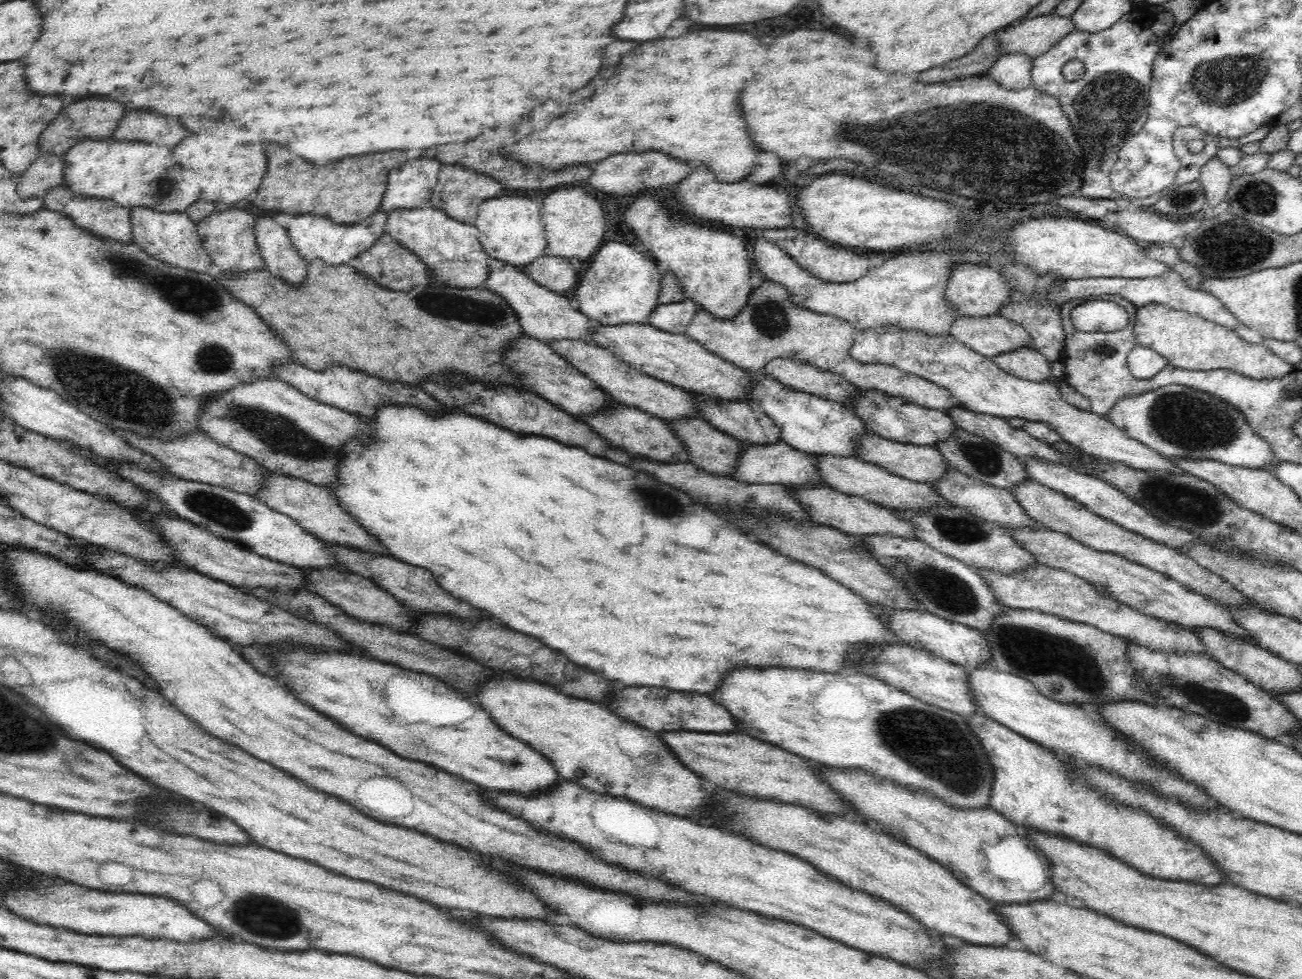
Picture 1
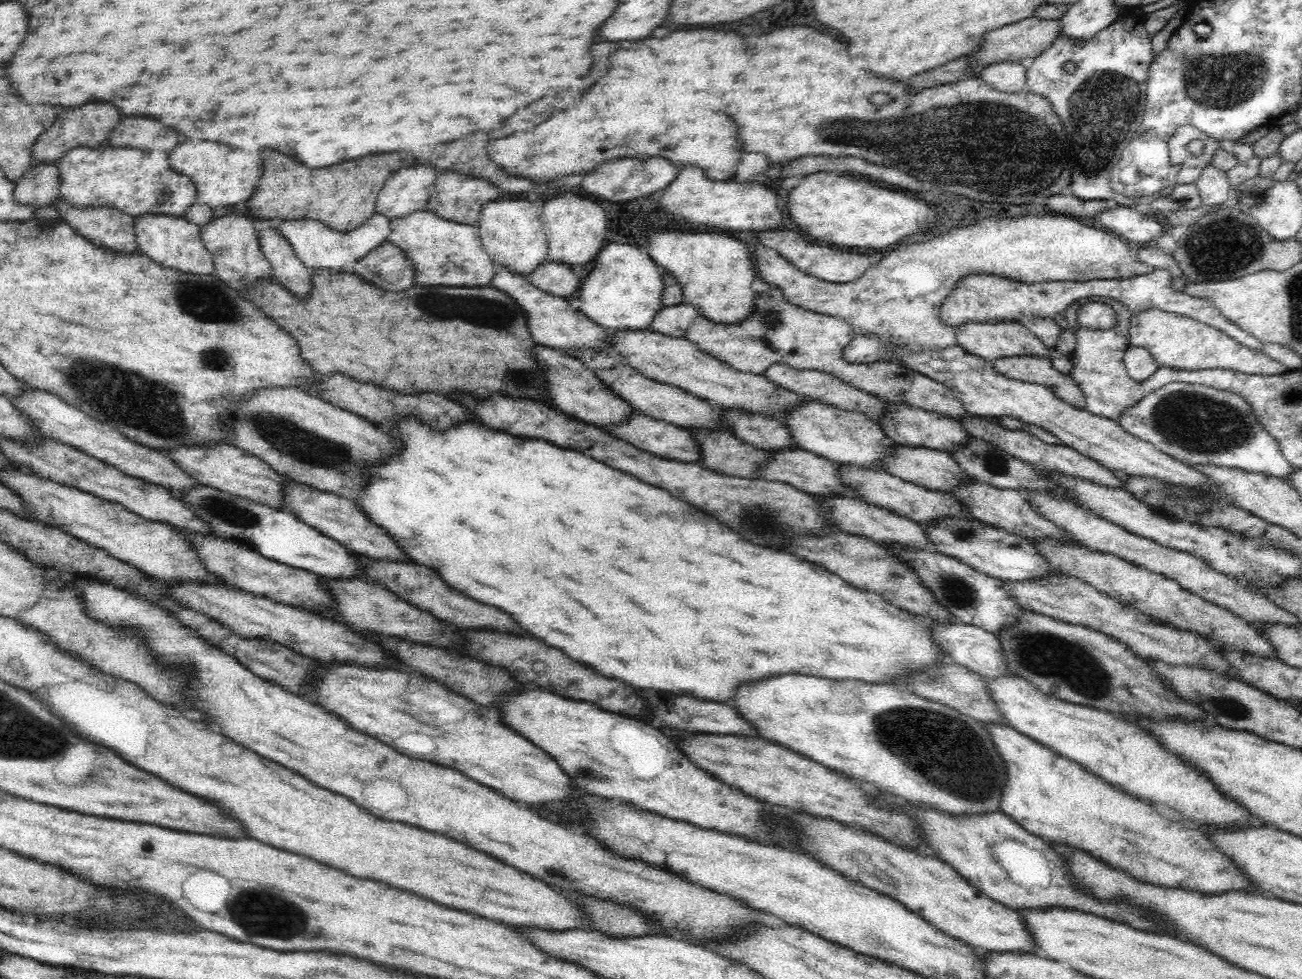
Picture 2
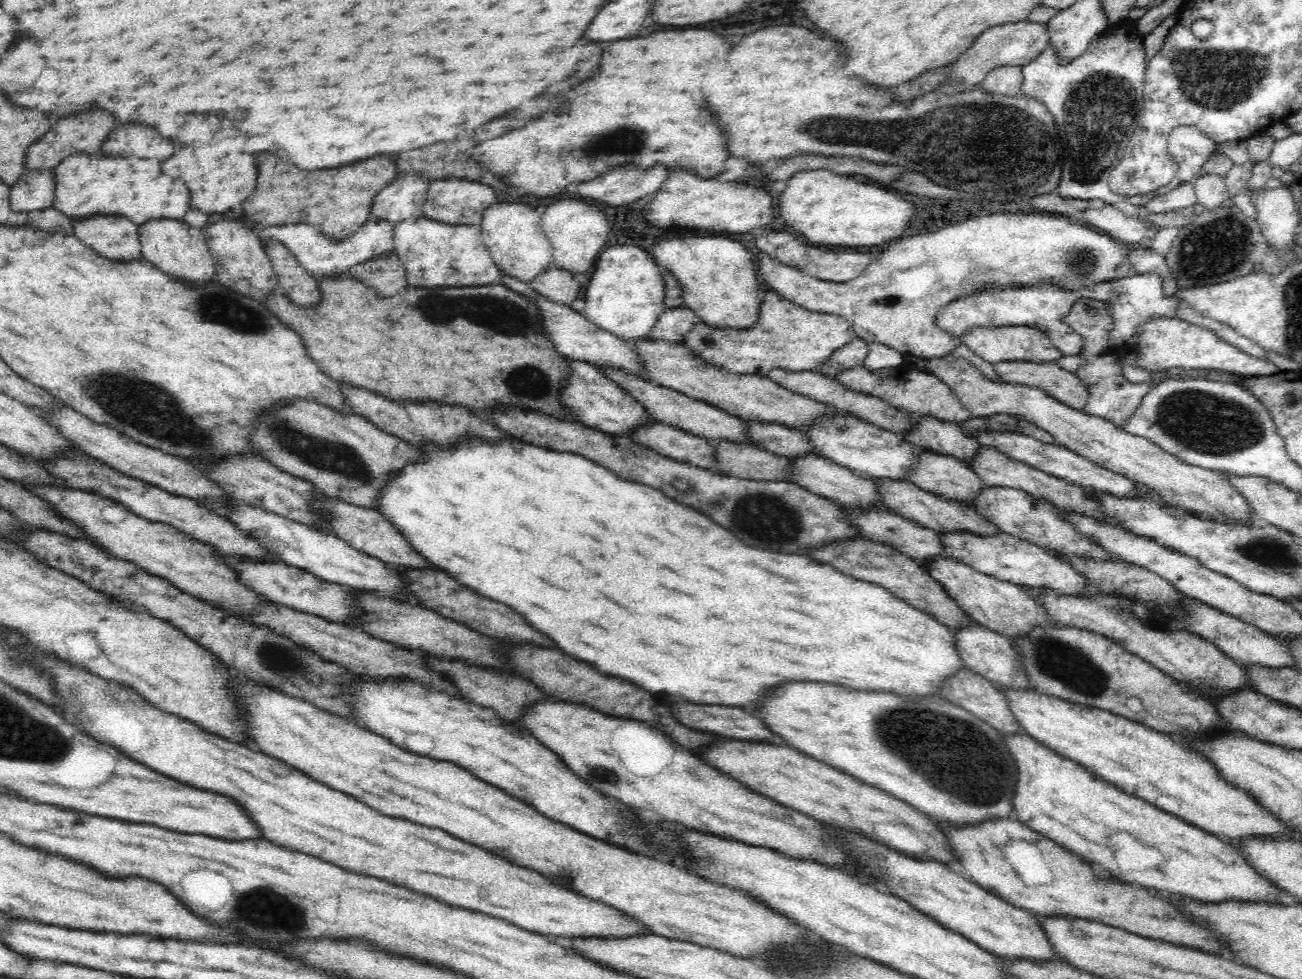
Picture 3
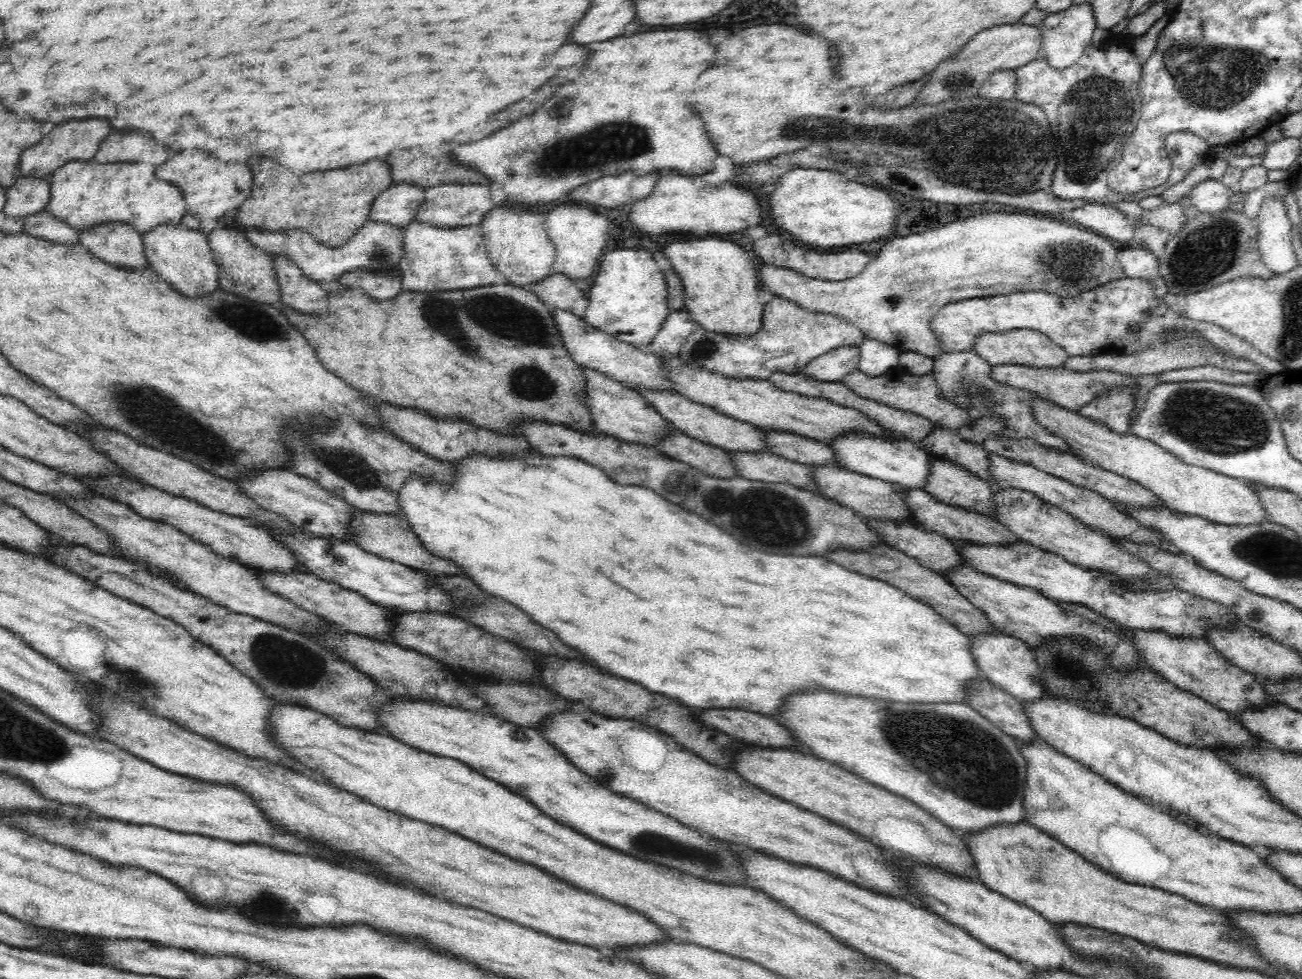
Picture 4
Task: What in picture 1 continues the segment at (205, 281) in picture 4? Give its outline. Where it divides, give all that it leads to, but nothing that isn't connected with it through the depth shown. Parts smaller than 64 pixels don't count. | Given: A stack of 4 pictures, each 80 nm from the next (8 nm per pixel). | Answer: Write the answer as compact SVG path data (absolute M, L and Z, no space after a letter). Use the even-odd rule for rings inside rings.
M134 206L129 211L131 240L141 246L144 252L178 268L202 273L211 271L213 265L197 233L197 223L190 220L185 210L184 212L158 212L146 206Z

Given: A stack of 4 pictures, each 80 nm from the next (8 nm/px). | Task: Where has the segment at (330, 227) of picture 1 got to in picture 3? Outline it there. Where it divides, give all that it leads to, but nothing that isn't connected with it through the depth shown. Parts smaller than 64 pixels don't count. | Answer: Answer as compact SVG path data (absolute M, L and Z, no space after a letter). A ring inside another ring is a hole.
M370 217L354 234L342 239L330 239L322 234L317 226L310 224L276 225L266 228L259 239L277 240L281 242L295 257L298 262L315 278L322 274L325 276L338 276L349 267L376 257L385 257L394 252L392 234L394 225L383 218Z

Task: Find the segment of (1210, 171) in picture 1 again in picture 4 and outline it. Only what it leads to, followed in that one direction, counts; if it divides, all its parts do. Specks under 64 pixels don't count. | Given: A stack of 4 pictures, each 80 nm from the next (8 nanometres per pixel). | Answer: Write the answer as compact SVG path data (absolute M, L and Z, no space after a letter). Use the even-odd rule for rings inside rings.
M1202 180L1195 184L1190 192L1192 196L1191 204L1200 213L1218 214L1227 210L1229 200L1234 194L1225 187L1221 180Z

